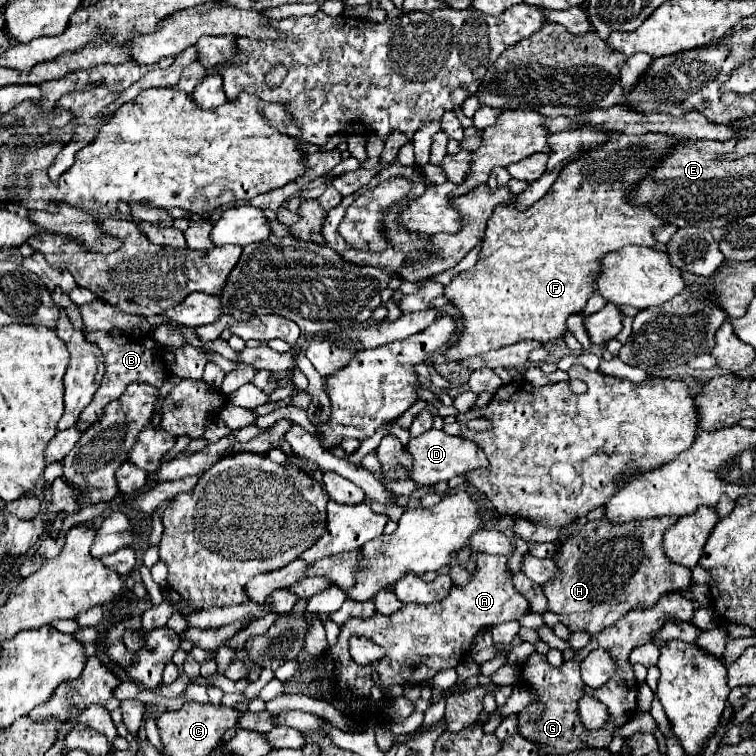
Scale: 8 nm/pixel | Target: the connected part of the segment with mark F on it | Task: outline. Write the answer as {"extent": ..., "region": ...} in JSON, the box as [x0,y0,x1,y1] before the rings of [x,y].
{"extent":[444,134,676,360],"region":[[[612,134],[610,140],[596,148],[596,150],[590,150],[586,152],[584,156],[580,156],[578,160],[570,162],[558,176],[558,180],[554,182],[554,186],[548,190],[548,194],[544,198],[540,198],[536,204],[532,204],[530,208],[526,210],[516,210],[516,208],[506,208],[506,206],[498,206],[494,210],[494,214],[490,216],[488,220],[488,226],[486,226],[486,236],[482,240],[482,248],[480,248],[480,254],[478,254],[478,262],[470,268],[470,270],[464,270],[460,274],[456,274],[452,278],[450,284],[444,286],[444,296],[460,310],[460,316],[464,318],[464,328],[462,328],[462,334],[458,338],[458,342],[454,346],[450,346],[444,356],[446,360],[460,360],[460,358],[470,358],[470,356],[478,356],[478,354],[484,354],[484,352],[490,352],[490,350],[496,350],[496,348],[502,348],[502,346],[508,346],[508,344],[516,344],[516,342],[522,342],[522,340],[538,340],[538,342],[550,342],[550,340],[556,340],[560,338],[564,332],[566,332],[566,318],[574,312],[580,312],[584,310],[588,298],[592,296],[592,292],[596,292],[596,284],[594,284],[594,274],[600,272],[600,258],[612,250],[620,250],[622,246],[628,246],[628,244],[636,244],[636,246],[654,246],[656,240],[652,236],[652,230],[656,226],[662,226],[666,224],[662,218],[654,216],[648,208],[638,208],[638,206],[630,206],[628,204],[628,188],[634,188],[634,184],[638,184],[646,174],[648,170],[658,164],[658,158],[662,158],[666,154],[666,148],[670,148],[670,144],[676,144],[676,138],[672,136],[666,136],[666,134],[642,134],[642,136],[636,136],[636,134]]]}

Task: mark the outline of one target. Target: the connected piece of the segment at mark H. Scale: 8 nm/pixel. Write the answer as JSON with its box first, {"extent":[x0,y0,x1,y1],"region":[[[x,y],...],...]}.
{"extent":[542,516,690,634],"region":[[[662,516],[662,518],[646,518],[646,520],[632,520],[630,524],[610,524],[606,518],[586,522],[578,536],[564,538],[558,544],[558,550],[554,552],[552,560],[558,566],[558,576],[542,584],[542,590],[548,600],[548,610],[560,616],[560,622],[570,632],[588,632],[598,634],[604,628],[616,624],[630,608],[650,608],[658,602],[660,596],[668,592],[676,592],[680,588],[686,588],[690,584],[690,570],[682,566],[668,564],[664,552],[662,552],[662,536],[664,532],[674,526],[678,516]]]}

